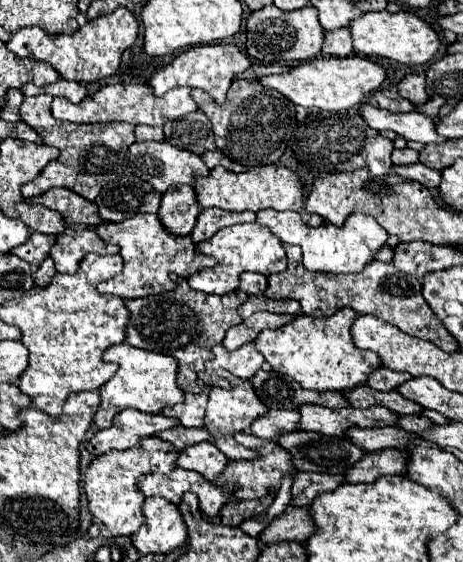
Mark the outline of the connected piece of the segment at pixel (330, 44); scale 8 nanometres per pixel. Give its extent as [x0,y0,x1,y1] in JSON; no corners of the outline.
[322,29,354,57]

